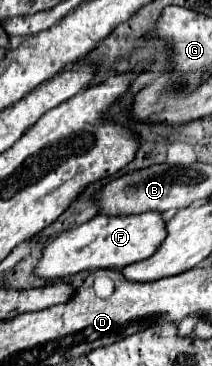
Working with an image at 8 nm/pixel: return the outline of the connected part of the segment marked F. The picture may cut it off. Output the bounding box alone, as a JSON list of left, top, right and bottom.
[34,211,166,279]

